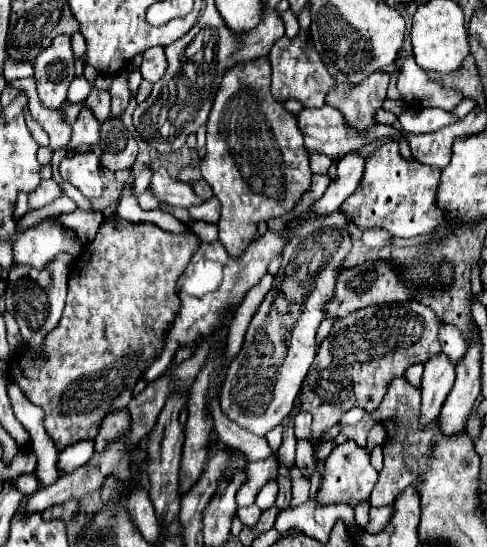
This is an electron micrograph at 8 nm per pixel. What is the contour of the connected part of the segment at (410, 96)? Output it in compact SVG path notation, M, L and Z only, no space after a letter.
M413 55L411 57L397 57L395 65L399 67L401 75L397 81L397 89L407 105L411 103L421 103L423 107L441 107L447 111L453 111L461 101L463 93L457 89L449 89L433 81L425 69L421 69Z

